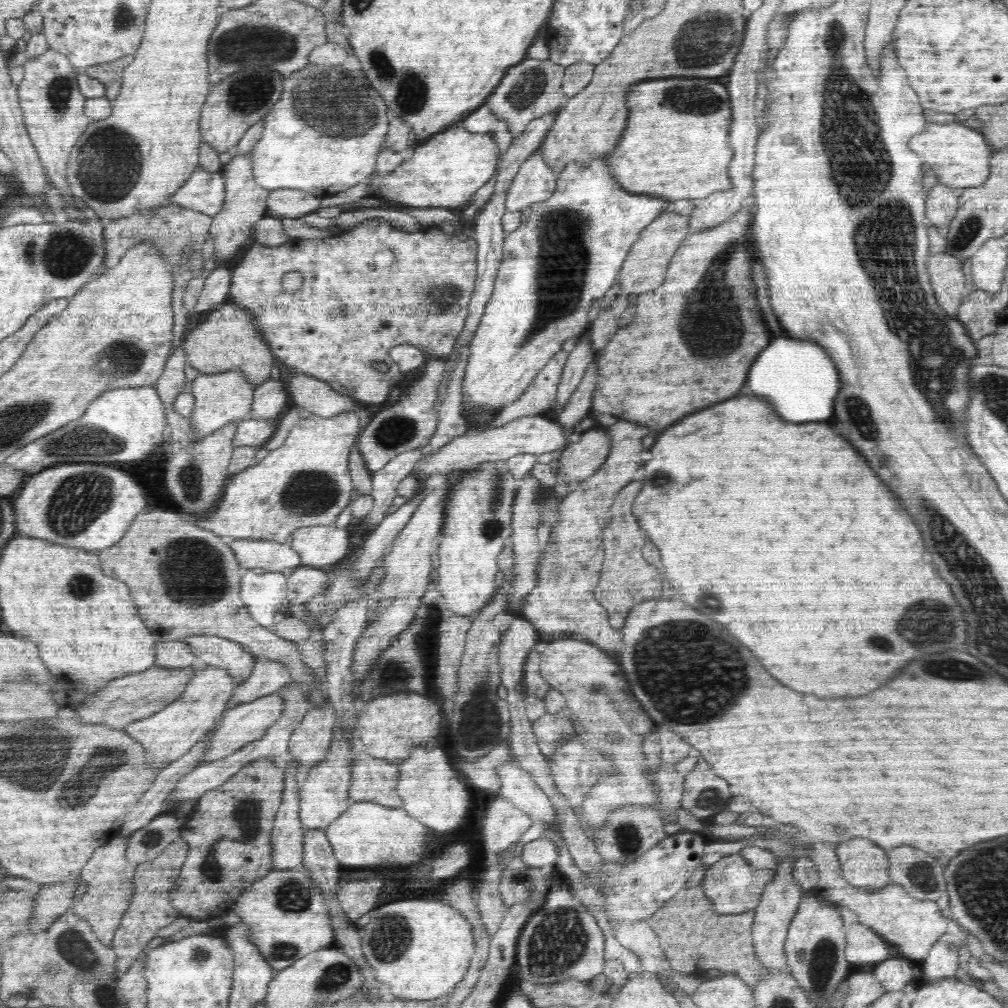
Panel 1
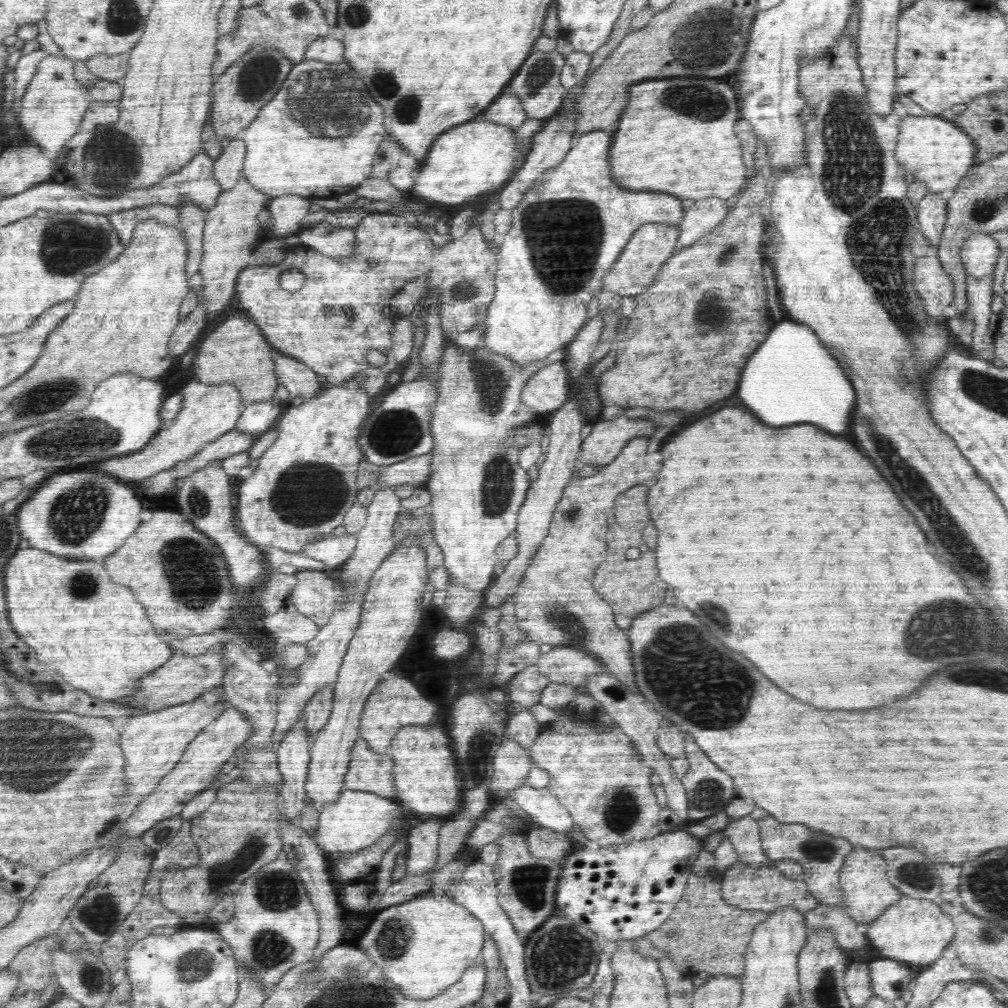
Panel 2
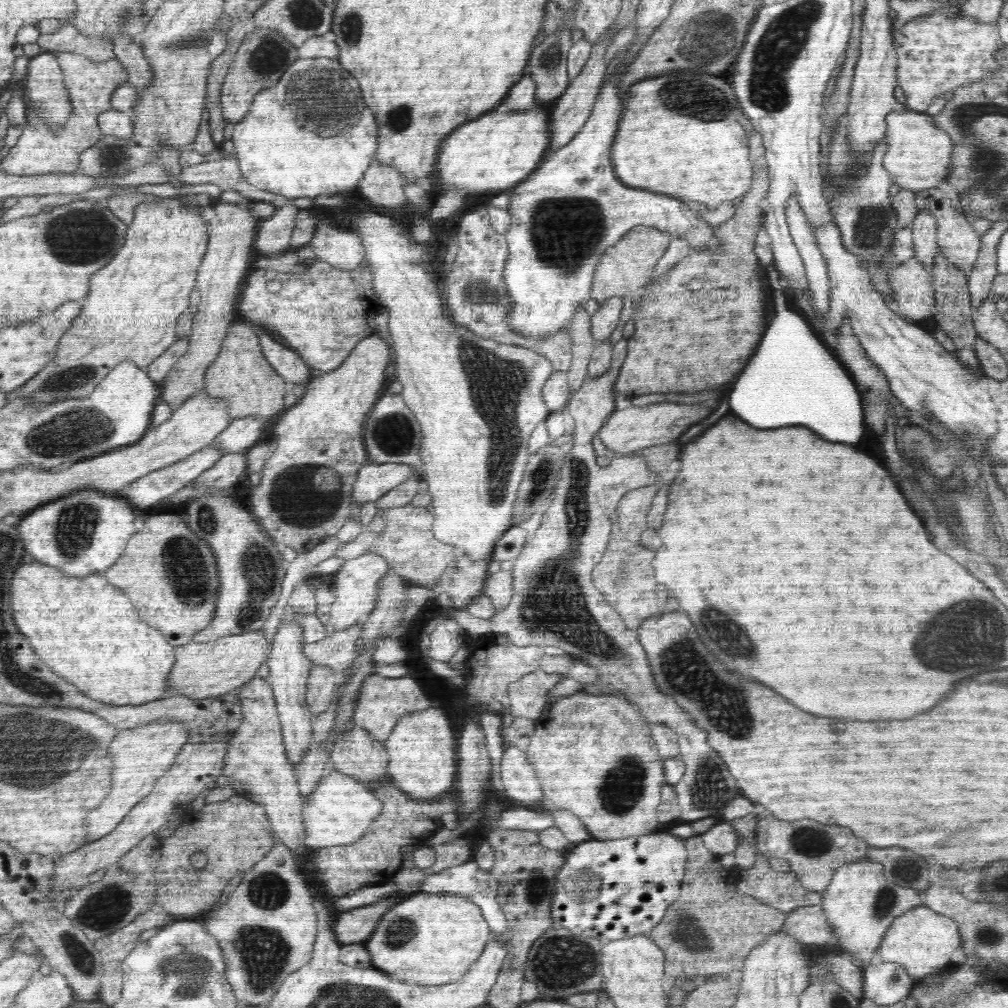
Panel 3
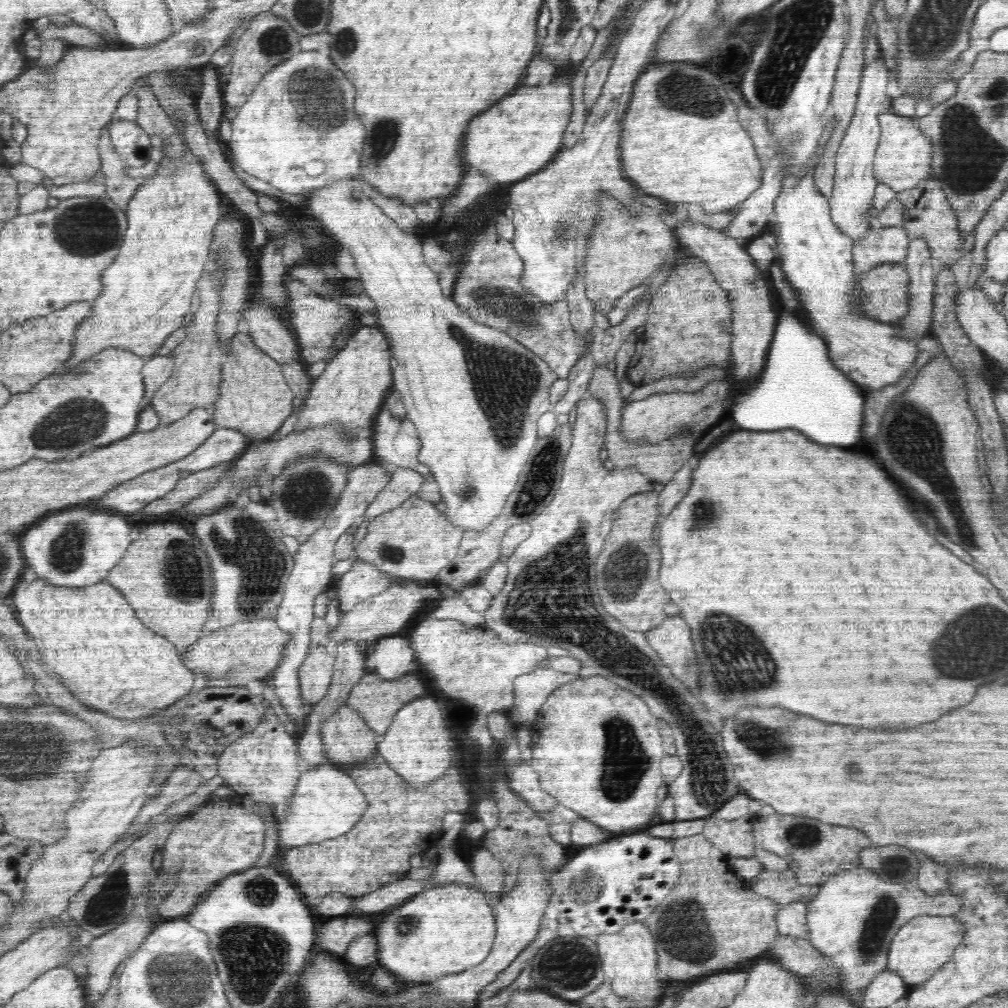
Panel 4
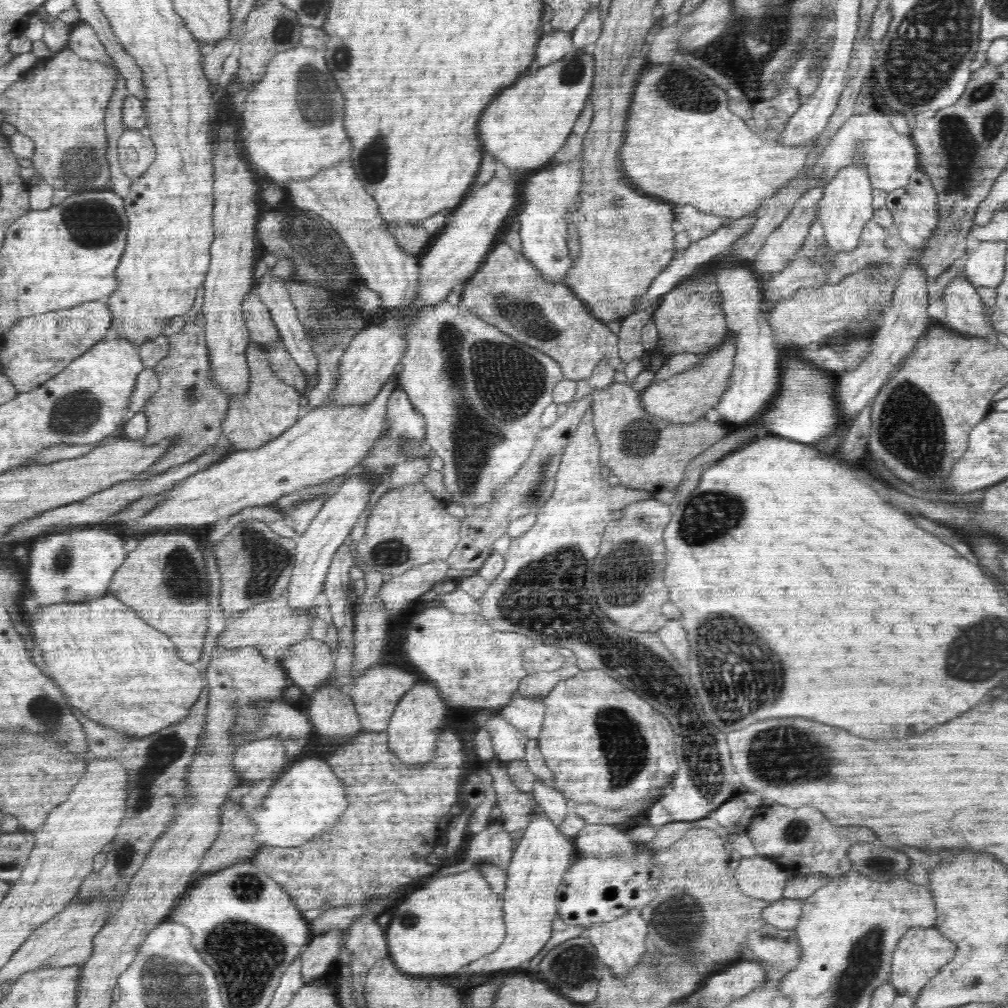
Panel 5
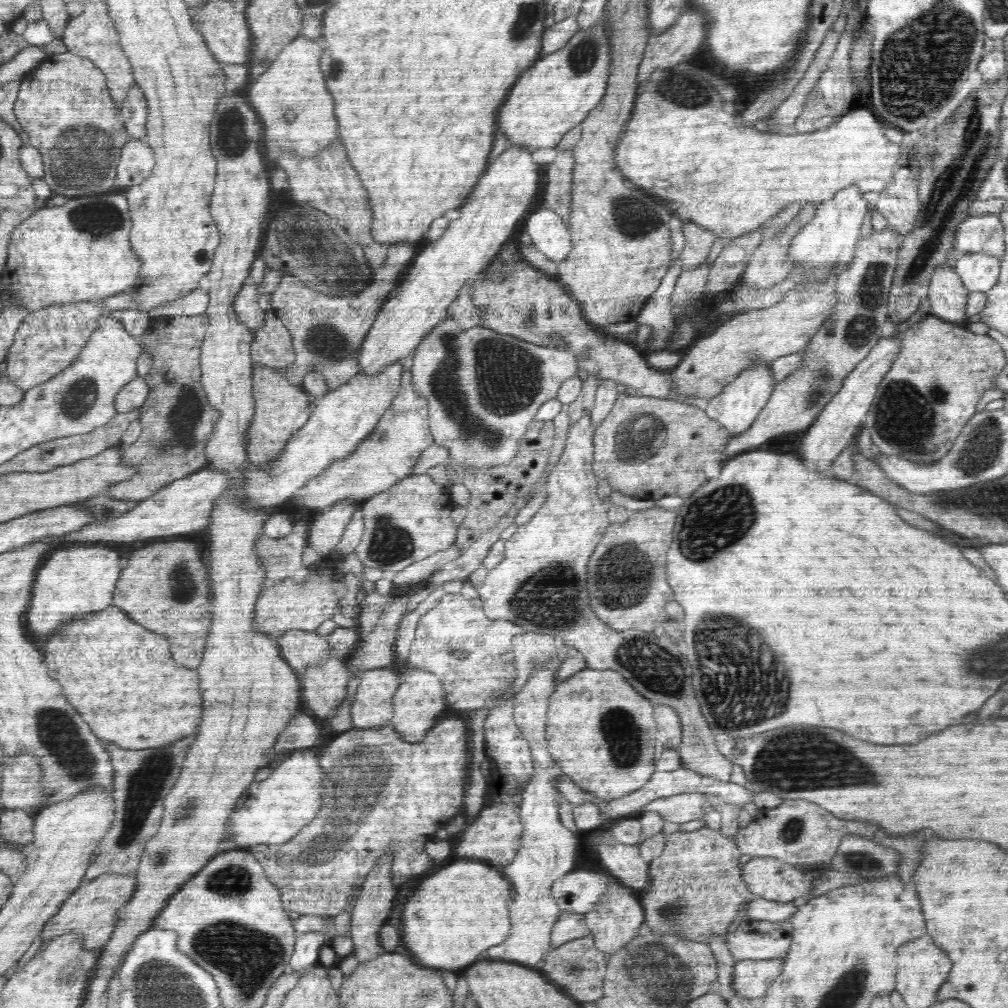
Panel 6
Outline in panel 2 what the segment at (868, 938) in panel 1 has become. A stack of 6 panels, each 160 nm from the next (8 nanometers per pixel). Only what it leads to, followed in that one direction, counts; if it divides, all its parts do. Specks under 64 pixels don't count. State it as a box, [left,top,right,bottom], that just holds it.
[804,904,871,957]

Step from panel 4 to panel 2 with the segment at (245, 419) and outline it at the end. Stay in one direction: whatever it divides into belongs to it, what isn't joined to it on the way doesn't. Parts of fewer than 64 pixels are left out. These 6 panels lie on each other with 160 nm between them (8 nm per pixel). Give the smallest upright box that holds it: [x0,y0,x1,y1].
[187,312,279,406]

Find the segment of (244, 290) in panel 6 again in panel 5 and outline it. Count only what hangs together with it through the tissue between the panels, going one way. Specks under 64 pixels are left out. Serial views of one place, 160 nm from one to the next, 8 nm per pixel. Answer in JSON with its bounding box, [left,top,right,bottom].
[242,292,281,346]

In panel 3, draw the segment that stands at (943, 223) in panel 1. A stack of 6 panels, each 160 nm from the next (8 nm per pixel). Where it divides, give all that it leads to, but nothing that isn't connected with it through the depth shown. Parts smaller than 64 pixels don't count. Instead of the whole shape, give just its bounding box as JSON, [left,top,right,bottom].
[911,209,939,268]

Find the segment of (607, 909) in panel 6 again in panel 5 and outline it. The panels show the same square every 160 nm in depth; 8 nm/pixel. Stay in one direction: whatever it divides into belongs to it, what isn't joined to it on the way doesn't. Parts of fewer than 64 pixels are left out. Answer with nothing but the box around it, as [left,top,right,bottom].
[588,909,647,978]

